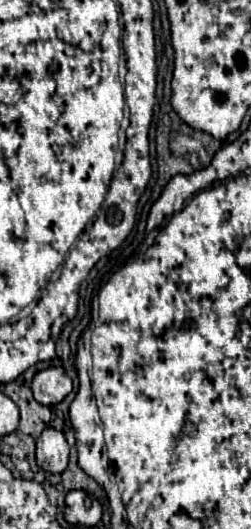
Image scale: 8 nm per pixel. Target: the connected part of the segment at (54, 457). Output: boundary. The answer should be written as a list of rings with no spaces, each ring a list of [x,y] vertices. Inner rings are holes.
[[[44,429],[36,441],[38,465],[48,473],[62,473],[68,465],[68,443],[62,431]]]

